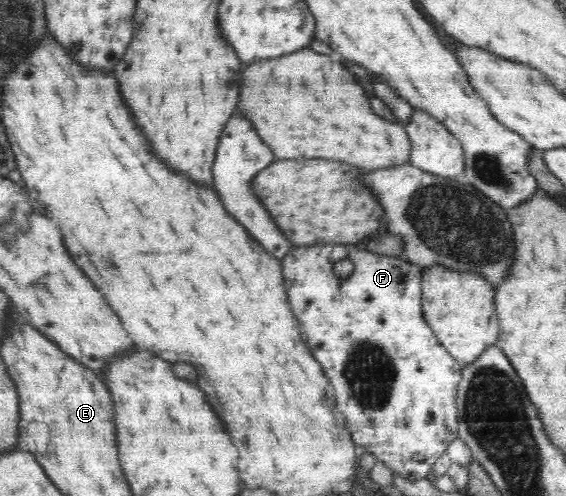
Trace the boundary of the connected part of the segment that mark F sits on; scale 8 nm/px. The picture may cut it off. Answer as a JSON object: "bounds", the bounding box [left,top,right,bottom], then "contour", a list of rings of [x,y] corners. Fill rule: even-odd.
{"bounds":[282,244,465,480],"contour":[[[315,244],[315,246],[293,246],[291,252],[283,258],[282,276],[287,290],[288,304],[291,311],[297,318],[301,327],[303,342],[309,347],[312,355],[321,363],[324,375],[334,387],[334,397],[338,410],[345,415],[346,427],[352,434],[353,442],[359,450],[372,453],[376,458],[380,458],[391,470],[397,471],[407,480],[421,480],[426,478],[437,462],[437,459],[447,450],[452,440],[458,436],[458,410],[456,407],[456,397],[458,386],[462,380],[462,367],[465,363],[460,363],[453,358],[452,354],[439,342],[433,329],[429,327],[422,312],[422,270],[417,266],[403,259],[377,255],[372,252],[363,252],[356,246],[345,246],[345,244]],[[340,260],[350,260],[355,266],[355,270],[348,278],[337,278],[333,272],[336,262]]]}

